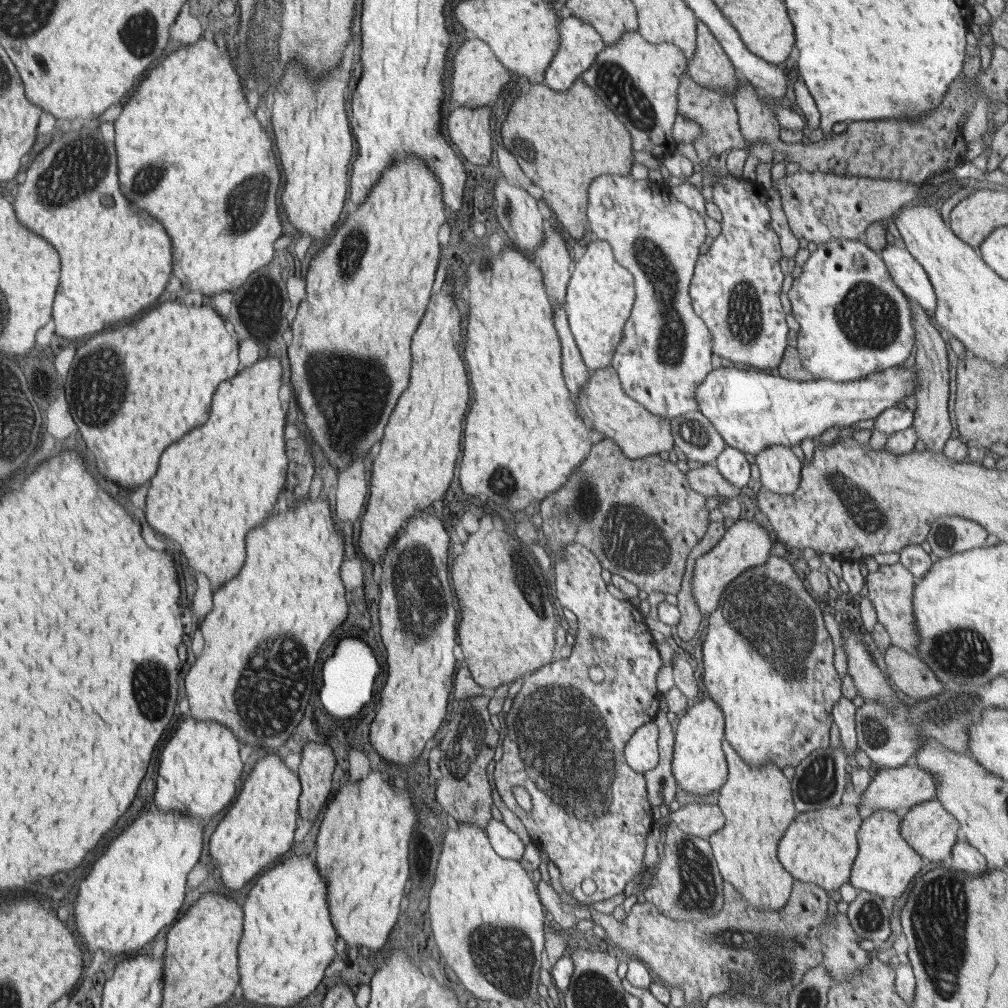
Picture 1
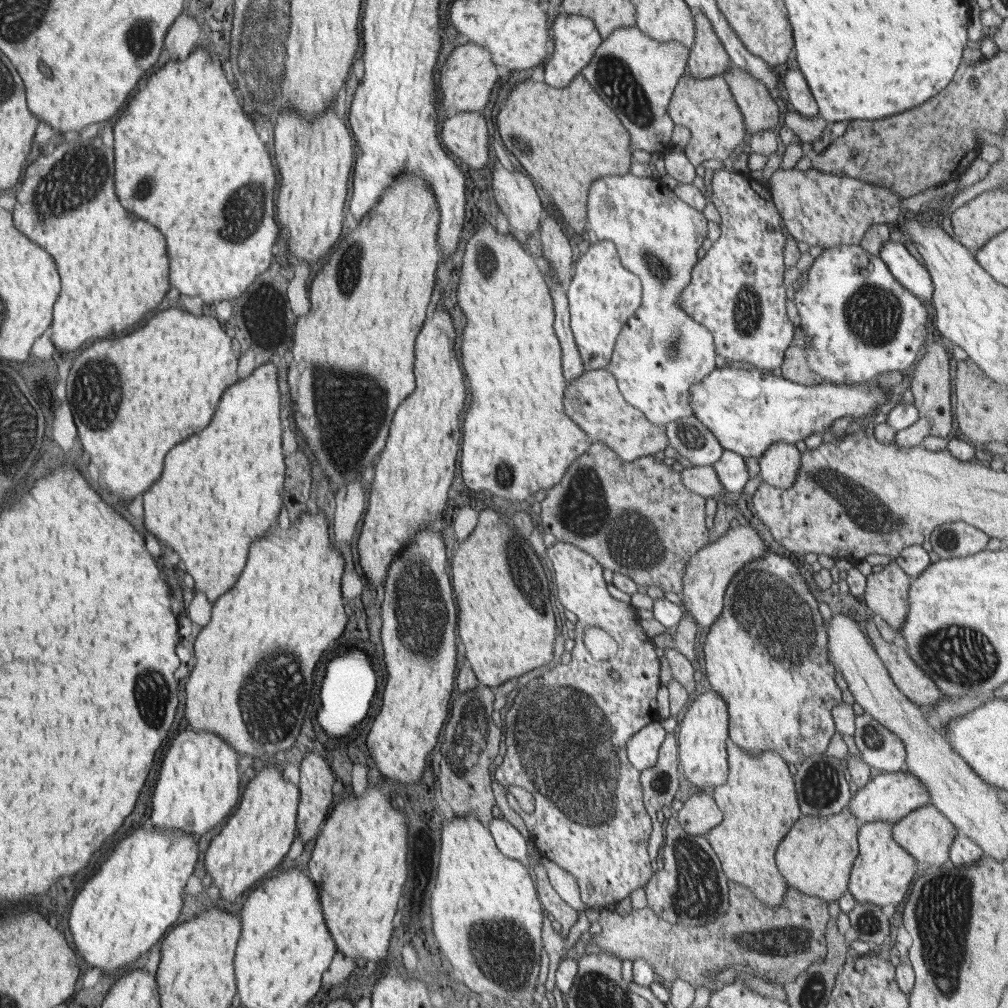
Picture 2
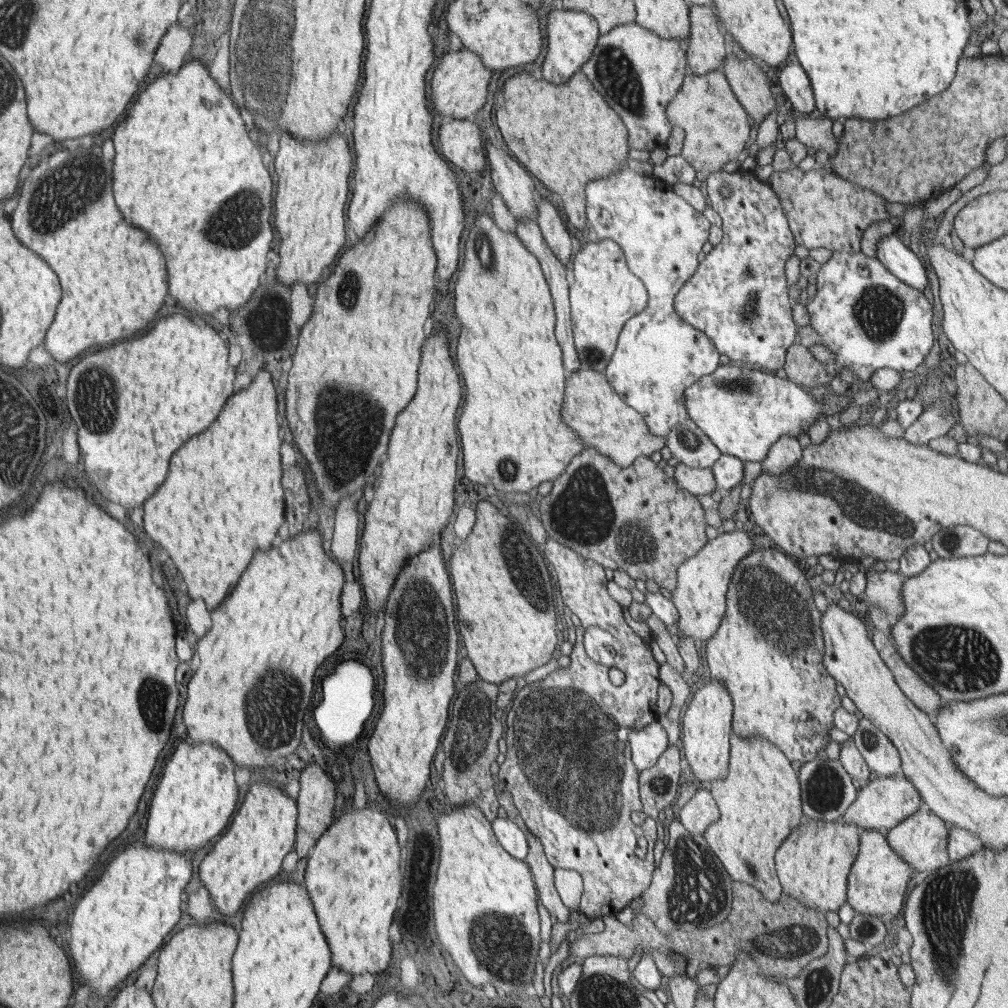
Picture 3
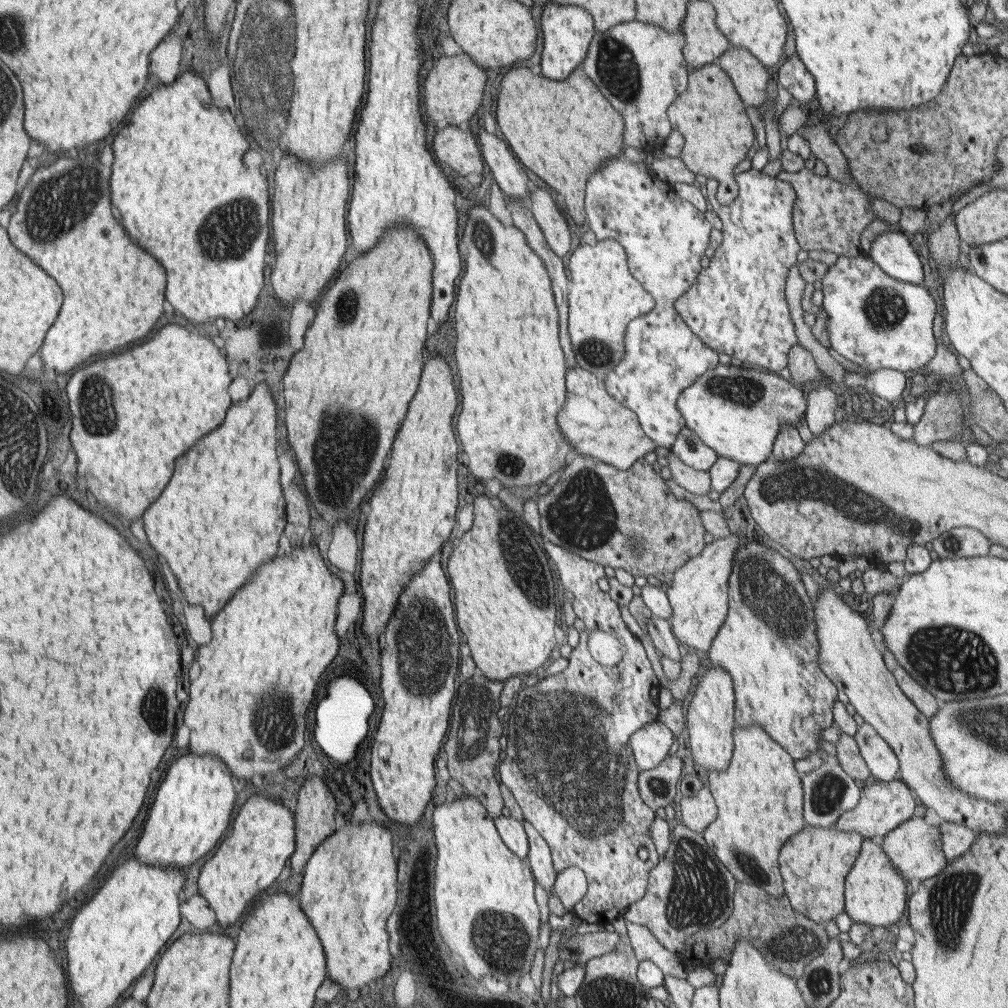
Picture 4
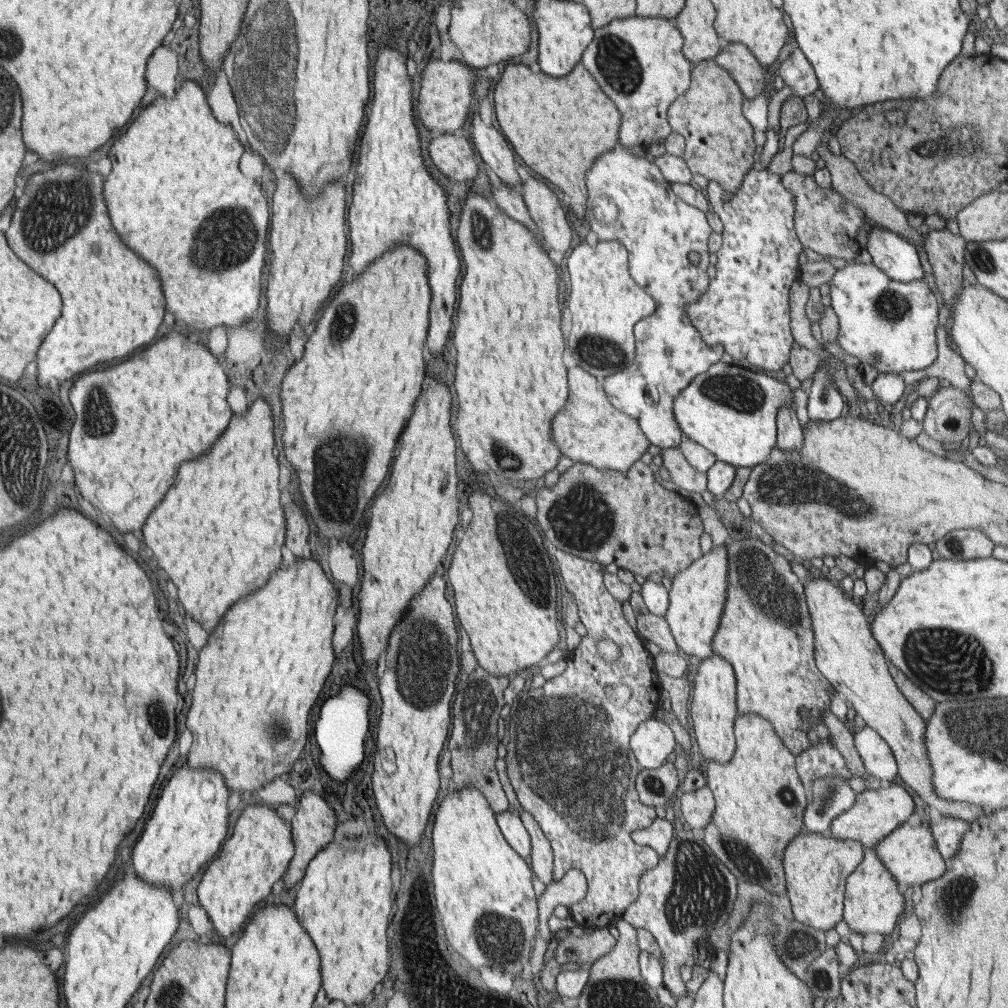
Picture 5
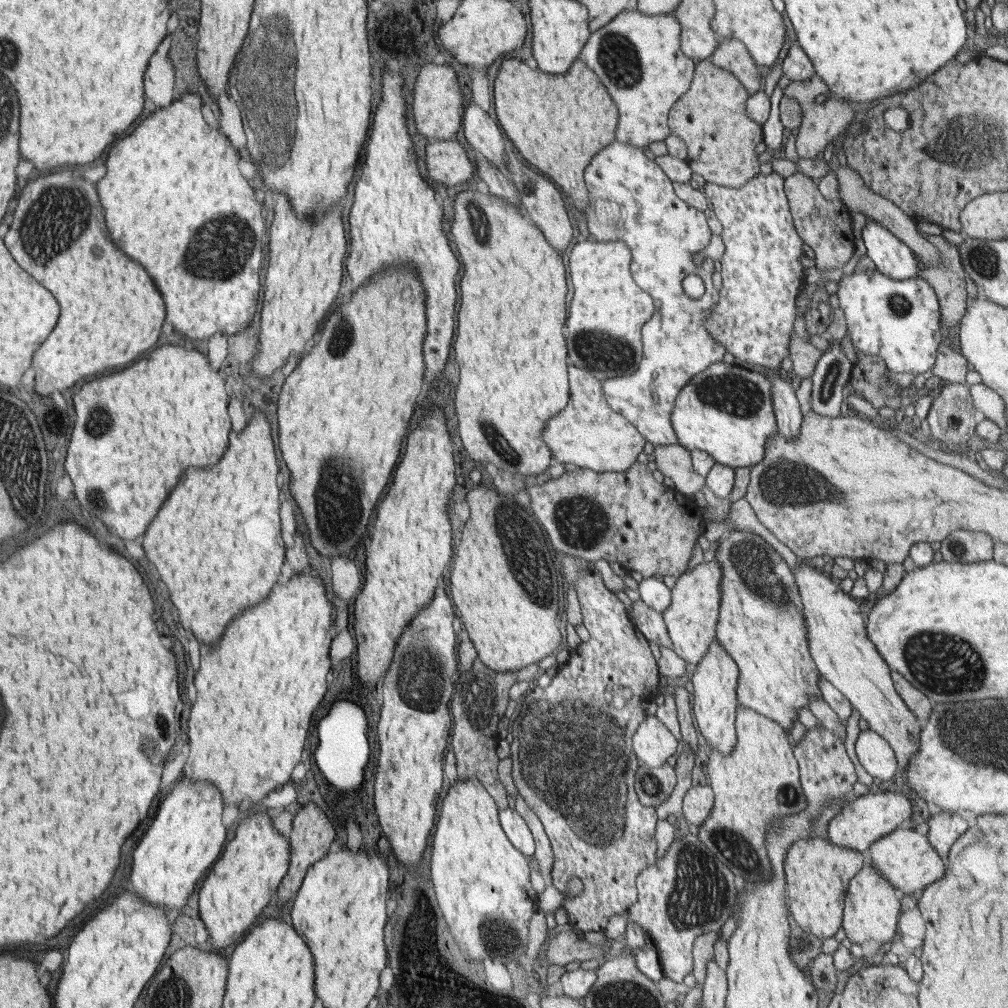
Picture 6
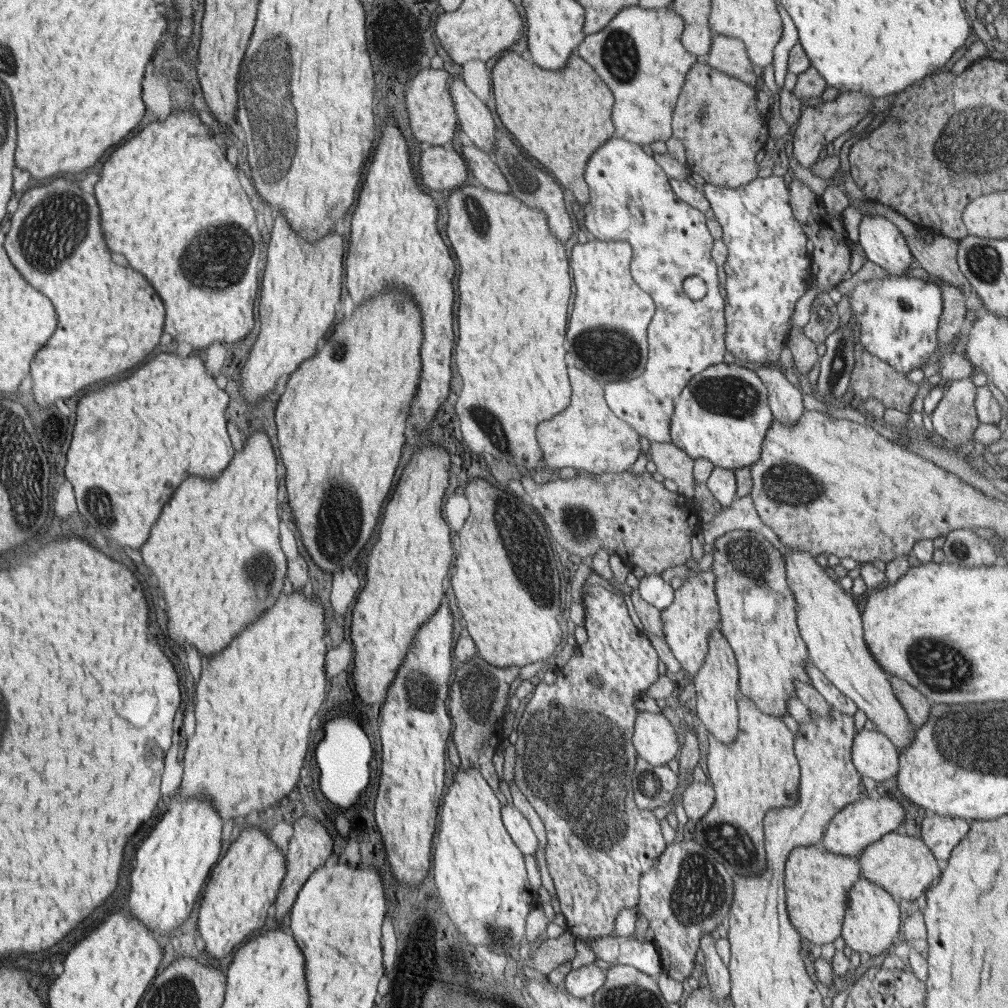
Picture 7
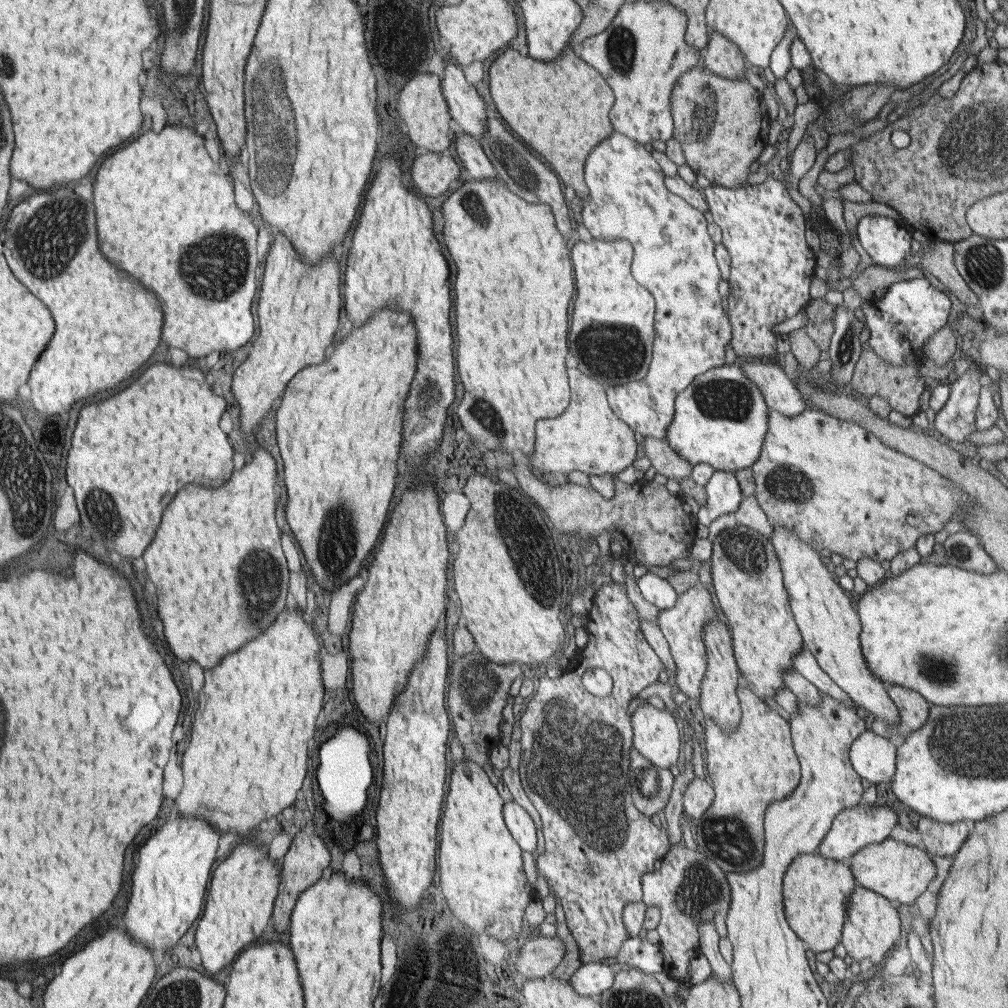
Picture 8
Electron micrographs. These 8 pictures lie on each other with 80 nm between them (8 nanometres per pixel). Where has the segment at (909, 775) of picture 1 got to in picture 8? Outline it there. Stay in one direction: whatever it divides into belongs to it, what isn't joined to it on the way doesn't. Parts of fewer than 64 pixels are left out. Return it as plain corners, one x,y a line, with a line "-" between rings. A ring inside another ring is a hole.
859,803
854,808
843,810
834,818
830,830
822,839
817,852
826,859
849,861
856,852
863,850
866,846
880,844
884,841
896,824
898,824
898,815
892,808
876,803
872,806

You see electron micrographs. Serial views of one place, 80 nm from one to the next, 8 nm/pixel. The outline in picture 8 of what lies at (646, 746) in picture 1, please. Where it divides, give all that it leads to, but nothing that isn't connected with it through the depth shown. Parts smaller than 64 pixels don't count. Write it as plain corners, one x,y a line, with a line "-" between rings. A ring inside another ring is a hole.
640,705
631,714
633,747
654,766
669,769
676,765
682,746
678,720
667,709

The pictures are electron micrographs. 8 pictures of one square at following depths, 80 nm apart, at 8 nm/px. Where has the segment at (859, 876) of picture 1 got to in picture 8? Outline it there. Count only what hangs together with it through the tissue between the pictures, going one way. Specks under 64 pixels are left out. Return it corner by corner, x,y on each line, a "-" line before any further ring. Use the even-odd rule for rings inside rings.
856,884
850,895
847,906
846,922
844,922
841,943
850,958
858,962
870,960
876,969
879,969
885,961
886,952
890,948
898,947
900,940
901,920
897,905
888,901
885,897
864,889

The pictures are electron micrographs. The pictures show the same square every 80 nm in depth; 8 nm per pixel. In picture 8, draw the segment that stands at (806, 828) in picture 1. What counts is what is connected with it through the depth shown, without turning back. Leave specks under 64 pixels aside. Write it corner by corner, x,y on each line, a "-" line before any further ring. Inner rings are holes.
818,852
798,855
788,867
783,879
783,905
790,929
814,953
826,952
840,944
847,906
856,880
848,861
840,862
822,857

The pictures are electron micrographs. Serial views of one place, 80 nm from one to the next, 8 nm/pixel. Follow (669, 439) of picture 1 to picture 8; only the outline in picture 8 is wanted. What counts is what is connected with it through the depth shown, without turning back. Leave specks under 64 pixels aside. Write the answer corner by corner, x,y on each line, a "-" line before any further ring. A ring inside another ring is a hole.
578,368
567,370
571,400
562,414
554,418
543,418
535,424
535,445
527,462
546,473
562,472
570,474
573,470
600,476
616,475
634,464
638,444
635,432
626,422
616,416
608,404
606,389
594,378
587,376

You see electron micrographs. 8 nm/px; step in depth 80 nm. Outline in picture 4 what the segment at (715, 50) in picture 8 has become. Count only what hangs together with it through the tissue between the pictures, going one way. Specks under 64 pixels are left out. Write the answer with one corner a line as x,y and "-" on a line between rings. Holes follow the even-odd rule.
734,47
724,51
717,63
732,79
746,107
760,107
768,98
766,86
770,81
767,67
748,49

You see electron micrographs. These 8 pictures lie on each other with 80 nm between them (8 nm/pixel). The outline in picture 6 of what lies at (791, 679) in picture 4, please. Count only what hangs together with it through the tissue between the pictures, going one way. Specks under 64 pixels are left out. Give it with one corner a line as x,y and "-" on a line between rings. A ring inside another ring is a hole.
738,529
729,531
719,542
715,561
720,565
722,573
719,586
721,601
715,638
739,668
738,702
743,707
755,710
781,724
791,744
794,745
790,730
792,724
798,720
798,709
809,706
810,697
823,699
823,695
818,684
819,670
810,655
803,604
792,569
765,538
754,532

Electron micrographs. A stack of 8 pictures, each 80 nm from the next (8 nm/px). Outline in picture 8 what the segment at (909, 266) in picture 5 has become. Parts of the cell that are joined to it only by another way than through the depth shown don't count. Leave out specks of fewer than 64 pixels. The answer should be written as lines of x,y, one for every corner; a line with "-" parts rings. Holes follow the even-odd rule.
866,215
858,221
856,234
874,263
896,270
907,265
912,232
903,222

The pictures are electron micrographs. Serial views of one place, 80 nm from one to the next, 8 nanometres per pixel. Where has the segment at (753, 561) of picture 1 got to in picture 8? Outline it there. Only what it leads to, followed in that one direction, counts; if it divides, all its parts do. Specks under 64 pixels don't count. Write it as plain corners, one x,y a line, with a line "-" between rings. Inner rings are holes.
698,583
677,597
675,605
670,609
661,609
657,616
657,625
661,628
664,638
668,641
671,656
676,670
671,675
675,691
684,692
687,698
699,700
701,686
707,669
707,655
703,641
703,626
716,616
716,607
712,596

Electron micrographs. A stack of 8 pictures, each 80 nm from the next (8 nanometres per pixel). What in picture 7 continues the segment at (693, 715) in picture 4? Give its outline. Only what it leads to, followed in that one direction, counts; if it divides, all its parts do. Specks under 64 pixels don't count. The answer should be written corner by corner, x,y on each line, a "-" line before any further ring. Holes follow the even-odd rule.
720,628
711,630
708,644
704,664
693,678
697,700
696,712
707,730
718,740
728,744
736,738
739,727
739,670
735,655

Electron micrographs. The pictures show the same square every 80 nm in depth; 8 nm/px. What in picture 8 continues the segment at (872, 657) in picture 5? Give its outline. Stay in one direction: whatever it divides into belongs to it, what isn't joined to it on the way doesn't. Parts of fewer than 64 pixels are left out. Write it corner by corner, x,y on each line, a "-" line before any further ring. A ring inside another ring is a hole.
776,525
773,526
770,539
780,562
791,611
799,626
805,648
816,657
822,670
852,700
871,712
876,719
884,719
891,725
897,725
900,715
895,702
889,697
886,684
871,674
862,655
861,620
850,603
848,593
839,585
818,551
795,532

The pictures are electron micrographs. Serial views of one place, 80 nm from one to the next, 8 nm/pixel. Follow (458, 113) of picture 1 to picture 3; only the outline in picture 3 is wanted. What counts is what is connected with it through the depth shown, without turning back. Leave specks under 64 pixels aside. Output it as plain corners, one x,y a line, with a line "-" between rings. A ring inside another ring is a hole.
473,117
444,121
438,130
438,146
440,154
464,172
474,174
486,166
480,125

